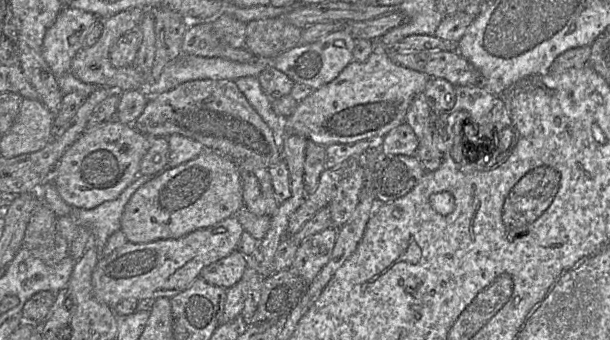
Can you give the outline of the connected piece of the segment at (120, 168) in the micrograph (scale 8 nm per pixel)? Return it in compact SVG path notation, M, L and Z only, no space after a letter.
M105 122L87 129L64 153L53 180L57 192L72 208L94 209L116 199L140 174L140 163L154 137L139 132L134 125Z

